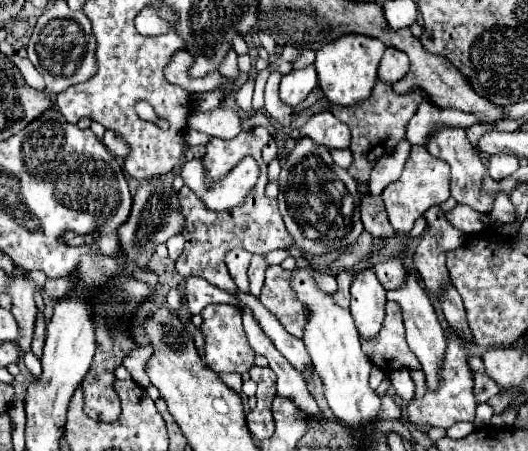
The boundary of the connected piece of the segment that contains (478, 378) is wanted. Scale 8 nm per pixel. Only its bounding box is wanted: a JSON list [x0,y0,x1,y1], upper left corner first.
[468,357,500,403]

